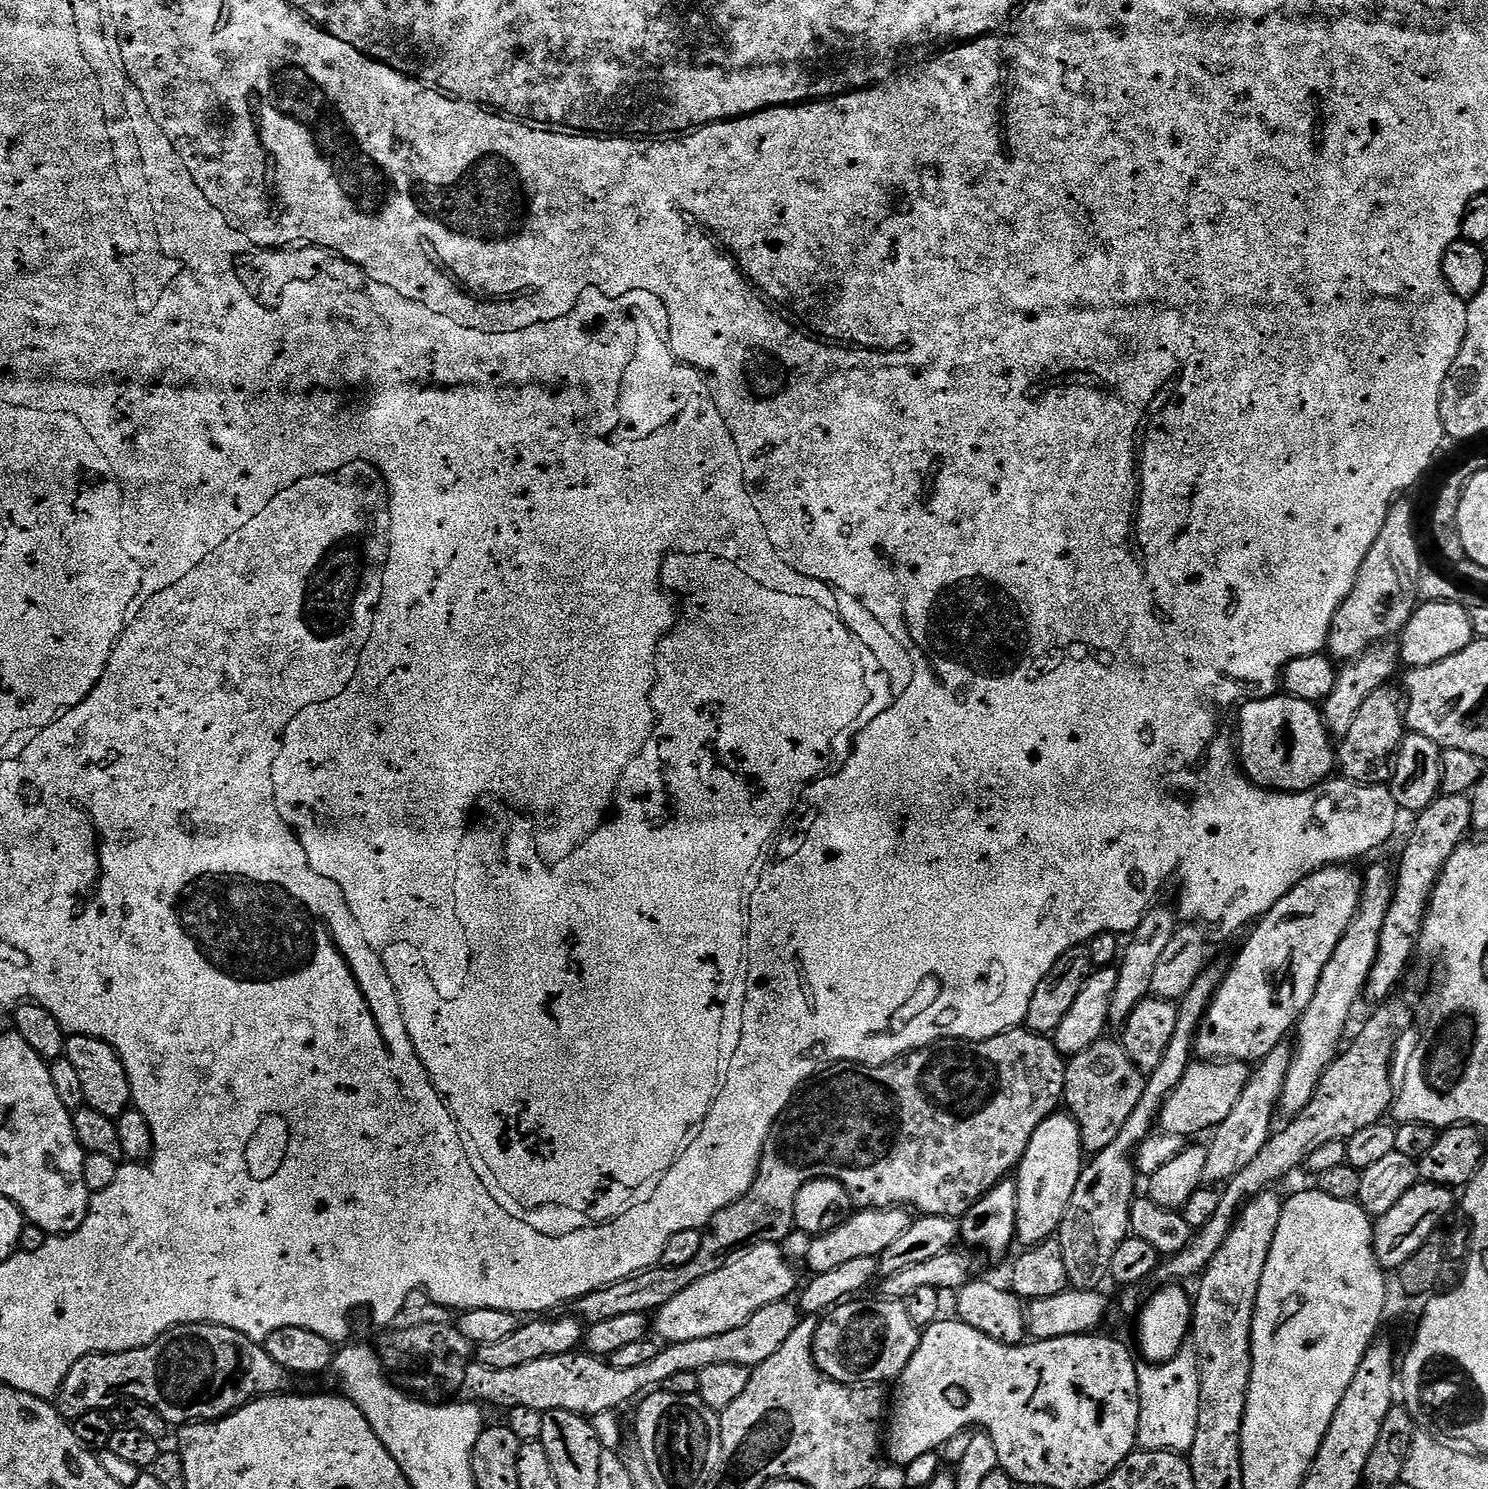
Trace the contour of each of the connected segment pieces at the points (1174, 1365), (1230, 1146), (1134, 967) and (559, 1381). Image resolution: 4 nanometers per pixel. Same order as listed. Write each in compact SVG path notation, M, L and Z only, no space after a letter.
M1185 1346L1172 1360L1164 1364L1141 1363L1137 1367L1140 1391L1140 1429L1136 1443L1145 1452L1191 1453L1194 1434L1198 1434L1198 1406L1200 1405L1200 1367L1196 1361L1196 1349Z
M1281 1046L1270 1050L1270 1054L1259 1061L1258 1067L1251 1073L1246 1090L1230 1110L1229 1117L1212 1134L1212 1144L1208 1146L1208 1156L1204 1179L1210 1184L1222 1184L1238 1175L1253 1162L1254 1158L1269 1140L1274 1128L1274 1112L1279 1109L1285 1078L1292 1065L1293 1049Z
M1153 906L1142 918L1142 922L1130 934L1132 940L1123 945L1122 955L1118 961L1118 986L1114 986L1114 998L1110 998L1109 1025L1122 1026L1130 1018L1136 1006L1146 999L1152 991L1154 969L1166 951L1170 938L1174 938L1178 927L1178 916L1168 908Z
M791 1299L770 1302L770 1306L762 1306L758 1314L742 1322L742 1326L726 1330L726 1334L714 1334L714 1338L694 1338L690 1342L668 1344L661 1352L659 1349L651 1360L643 1360L638 1366L629 1368L619 1368L607 1359L585 1354L580 1350L542 1358L538 1362L526 1362L526 1366L514 1366L514 1370L472 1366L466 1372L468 1392L472 1395L469 1397L481 1405L493 1404L501 1410L514 1406L530 1406L530 1410L542 1413L550 1410L570 1410L579 1416L595 1418L603 1412L620 1410L623 1404L643 1397L653 1386L664 1385L666 1378L674 1378L674 1374L698 1373L706 1366L723 1364L742 1366L749 1370L757 1368L759 1364L766 1362L766 1358L775 1354L778 1346L786 1342L786 1338L790 1338L801 1319L802 1313Z

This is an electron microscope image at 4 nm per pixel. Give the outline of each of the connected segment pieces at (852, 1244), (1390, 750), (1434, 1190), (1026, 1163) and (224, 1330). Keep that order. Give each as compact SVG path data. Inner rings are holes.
M903 1207L853 1211L852 1215L842 1222L842 1226L813 1239L806 1267L809 1268L809 1273L826 1274L830 1270L838 1270L854 1258L879 1258L890 1246L894 1246L894 1242L898 1242L898 1238L902 1238L902 1234L906 1234L906 1230L910 1230L913 1219L913 1213Z
M1385 686L1374 690L1354 717L1350 730L1342 737L1338 748L1338 772L1345 780L1353 780L1355 784L1387 785L1392 779L1393 769L1390 758L1400 751L1406 735L1406 721L1402 711L1402 700L1391 692L1391 687Z
M1417 1182L1406 1194L1390 1206L1385 1216L1375 1221L1372 1229L1372 1245L1374 1254L1381 1268L1385 1270L1398 1270L1431 1236L1441 1231L1440 1223L1452 1212L1452 1207L1457 1207L1458 1200L1454 1197L1453 1189L1444 1187L1443 1184L1431 1182Z
M1054 1114L1046 1118L1046 1122L1038 1126L1038 1130L1034 1130L1034 1138L1030 1138L1030 1146L1026 1146L1026 1154L1020 1159L1020 1167L1014 1176L1018 1198L1016 1240L1022 1242L1021 1245L1041 1244L1059 1233L1060 1224L1070 1206L1070 1198L1074 1198L1074 1186L1078 1186L1078 1178L1086 1163L1085 1156L1084 1145L1080 1143L1080 1131L1071 1116Z
M177 1324L144 1348L125 1352L94 1352L91 1356L83 1356L74 1362L66 1374L54 1403L61 1416L73 1422L87 1412L107 1409L108 1399L117 1392L120 1396L128 1396L124 1398L129 1401L158 1410L169 1426L183 1426L220 1420L261 1396L291 1393L292 1380L293 1373L278 1366L278 1362L266 1354L263 1343L246 1338L246 1334L238 1334L238 1330L217 1324Z

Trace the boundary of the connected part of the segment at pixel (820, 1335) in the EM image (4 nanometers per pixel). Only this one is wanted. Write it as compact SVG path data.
M864 1298L849 1299L823 1313L822 1319L816 1325L812 1353L820 1371L840 1384L891 1385L899 1381L914 1350L918 1350L921 1329L914 1322L910 1322L910 1314L902 1300L860 1299Z

